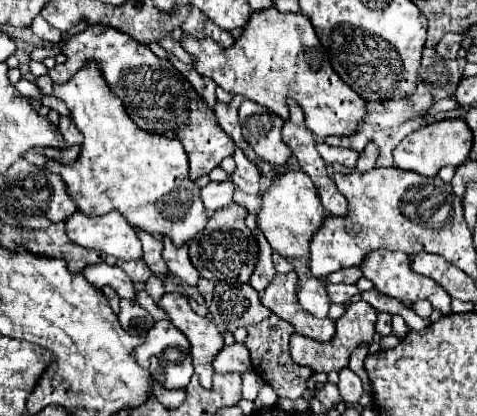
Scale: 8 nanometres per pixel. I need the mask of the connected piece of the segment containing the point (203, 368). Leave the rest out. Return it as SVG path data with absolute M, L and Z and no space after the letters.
M164 294L158 306L168 314L170 322L190 340L194 372L200 376L200 384L206 390L212 388L212 360L224 346L222 332L216 328L216 324L212 324L212 320L208 320L208 316L198 316L190 308L188 300L180 294Z

